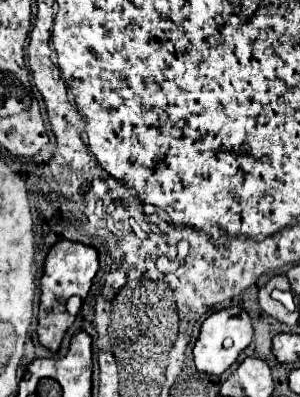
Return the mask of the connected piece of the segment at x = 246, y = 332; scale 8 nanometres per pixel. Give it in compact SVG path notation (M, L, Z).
M228 307L228 309L212 313L202 323L198 341L194 345L194 363L196 363L198 371L200 373L208 373L208 375L224 373L230 365L236 363L238 355L250 345L252 337L254 337L252 321L250 321L248 313L242 307Z

